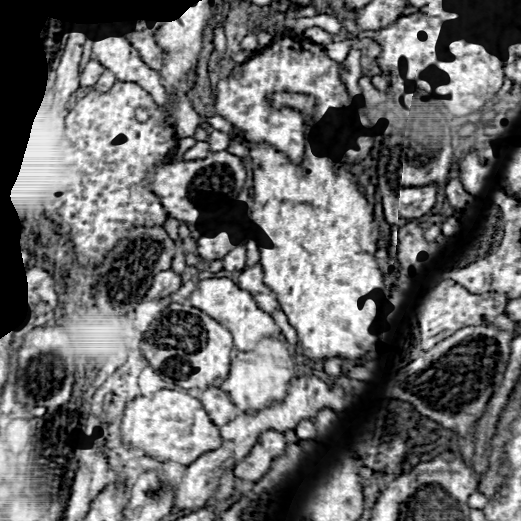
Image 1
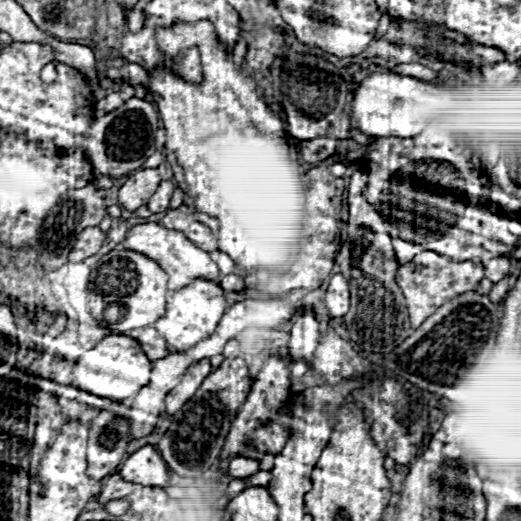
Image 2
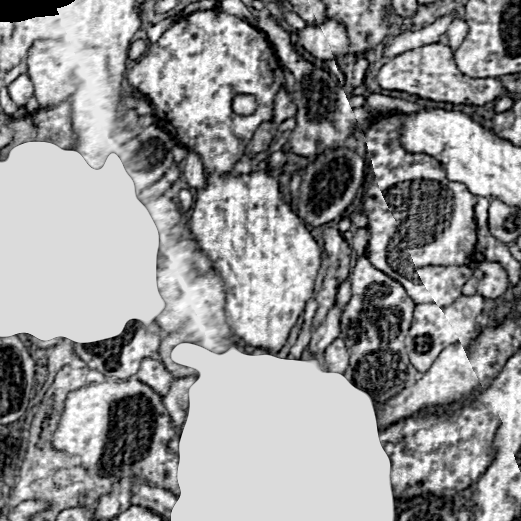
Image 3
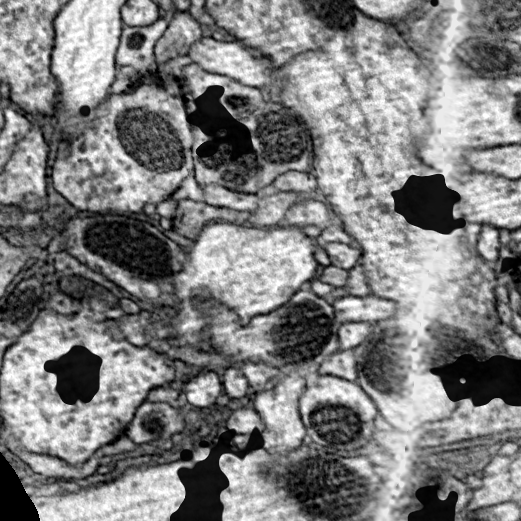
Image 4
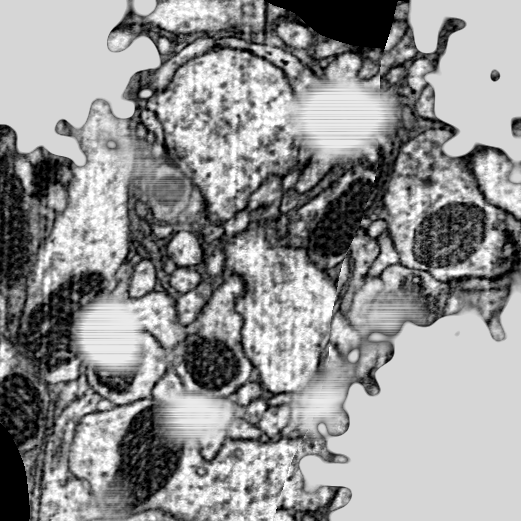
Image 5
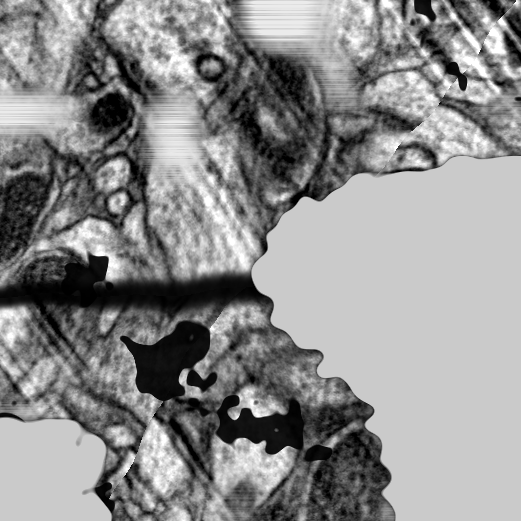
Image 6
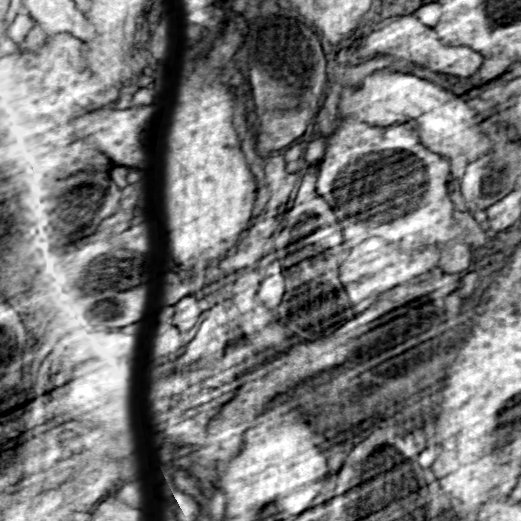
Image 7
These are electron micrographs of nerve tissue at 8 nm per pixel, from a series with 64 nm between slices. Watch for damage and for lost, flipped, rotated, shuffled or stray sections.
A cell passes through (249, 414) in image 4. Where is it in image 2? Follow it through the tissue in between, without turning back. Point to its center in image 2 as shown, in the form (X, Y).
(87, 244)

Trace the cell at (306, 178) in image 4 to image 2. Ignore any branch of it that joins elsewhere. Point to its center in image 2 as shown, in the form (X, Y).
(338, 297)

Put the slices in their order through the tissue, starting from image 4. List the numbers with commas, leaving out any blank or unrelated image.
4, 5, 3, 6, 7, 1, 2

